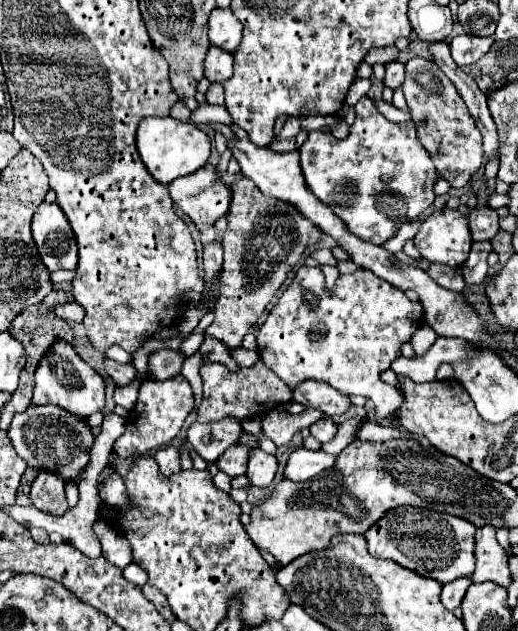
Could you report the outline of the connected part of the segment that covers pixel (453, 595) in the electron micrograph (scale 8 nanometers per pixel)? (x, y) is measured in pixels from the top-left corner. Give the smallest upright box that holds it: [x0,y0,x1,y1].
[442,577,472,611]

